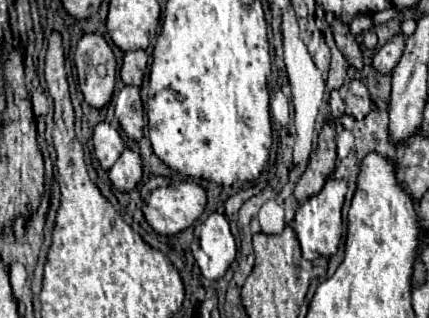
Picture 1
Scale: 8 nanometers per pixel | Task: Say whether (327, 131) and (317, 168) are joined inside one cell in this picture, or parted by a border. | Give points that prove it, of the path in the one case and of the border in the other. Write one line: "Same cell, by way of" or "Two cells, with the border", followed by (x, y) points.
Same cell, by way of (321, 154)

